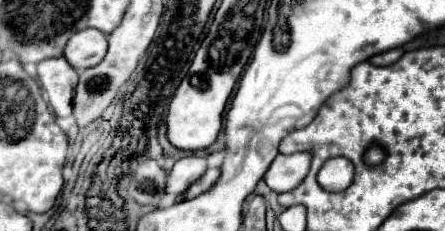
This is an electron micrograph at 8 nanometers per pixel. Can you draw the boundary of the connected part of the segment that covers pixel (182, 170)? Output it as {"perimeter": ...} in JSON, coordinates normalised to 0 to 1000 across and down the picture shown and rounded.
{"perimeter":[[[416,675],[407,684],[384,745],[375,753],[375,814],[371,831],[384,848],[411,840],[443,771],[452,771],[465,736],[465,693],[443,684],[443,675]]]}

